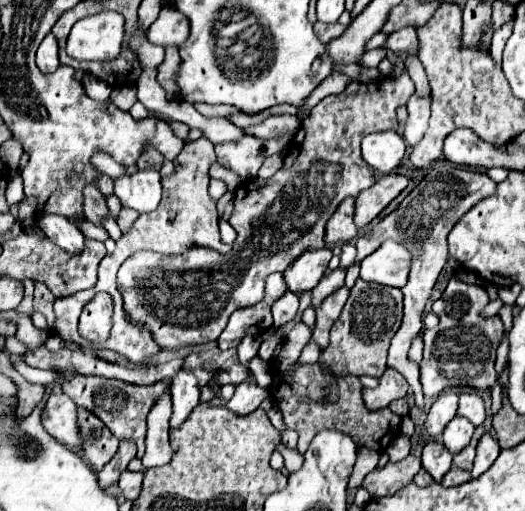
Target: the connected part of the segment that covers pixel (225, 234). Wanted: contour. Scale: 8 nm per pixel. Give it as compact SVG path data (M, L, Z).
M221 219L219 223L221 223L221 225L219 225L219 229L221 229L221 239L223 239L225 243L233 245L233 243L235 243L235 239L237 239L237 231L235 231L235 229L233 229L233 225L231 225L229 221L225 221L225 219Z

